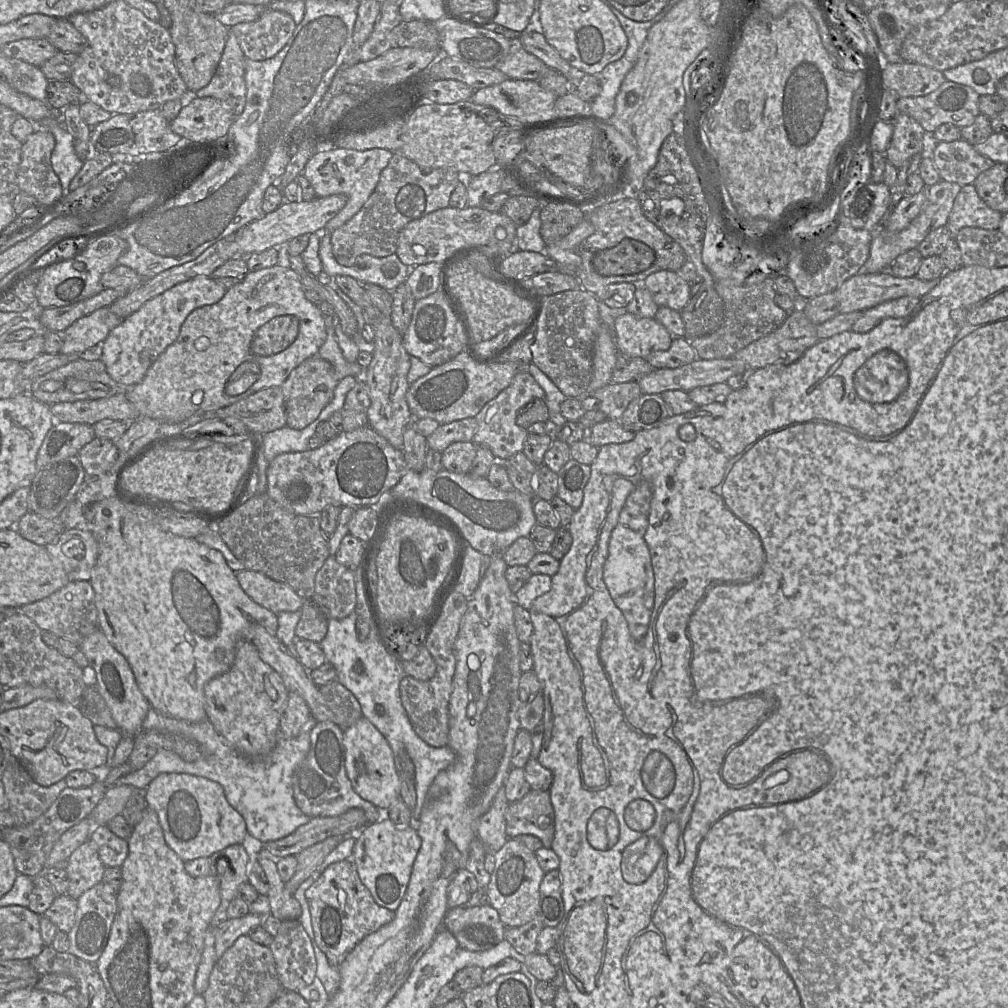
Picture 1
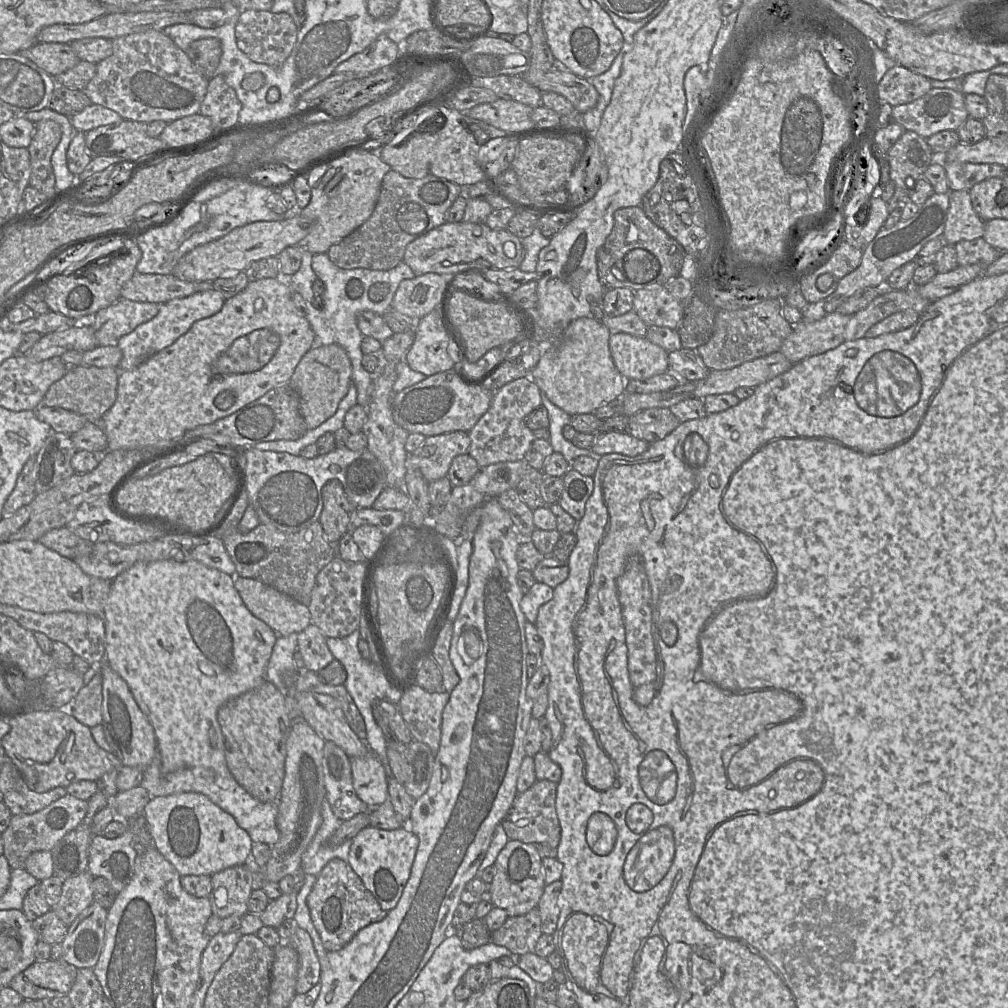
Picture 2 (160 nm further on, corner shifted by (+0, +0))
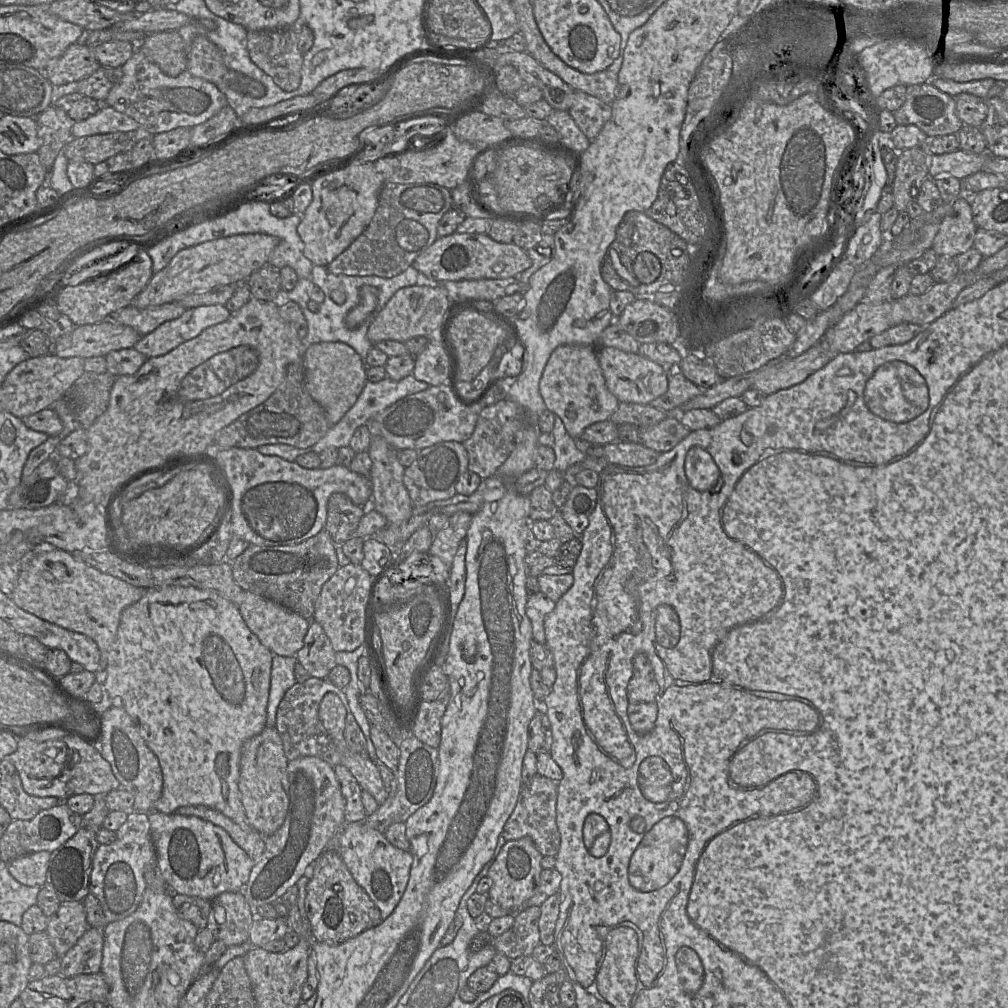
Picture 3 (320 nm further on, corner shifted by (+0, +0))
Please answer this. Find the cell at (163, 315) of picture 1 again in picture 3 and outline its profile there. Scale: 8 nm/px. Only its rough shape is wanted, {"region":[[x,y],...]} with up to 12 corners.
{"region":[[225,305],[186,309],[140,338],[134,348],[163,356],[226,321]]}

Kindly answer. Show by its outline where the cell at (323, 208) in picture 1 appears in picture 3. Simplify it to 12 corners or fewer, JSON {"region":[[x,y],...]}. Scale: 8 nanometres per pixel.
{"region":[[248,233],[179,251],[132,305],[172,303],[241,284],[275,236]]}

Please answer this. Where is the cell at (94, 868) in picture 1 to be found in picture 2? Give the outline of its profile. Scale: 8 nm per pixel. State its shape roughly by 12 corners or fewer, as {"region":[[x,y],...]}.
{"region":[[85,871],[63,882],[51,910],[68,928],[94,902]]}

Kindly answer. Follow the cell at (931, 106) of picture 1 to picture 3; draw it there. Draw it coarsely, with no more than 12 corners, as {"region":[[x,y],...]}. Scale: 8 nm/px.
{"region":[[931,83],[908,88],[893,112],[928,138],[962,128],[954,97]]}

